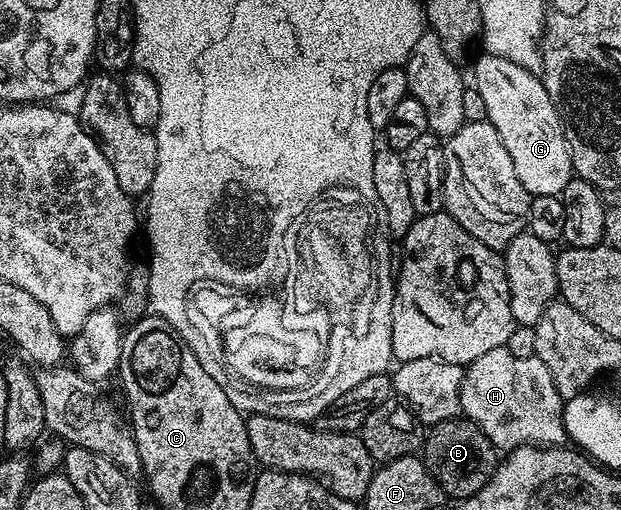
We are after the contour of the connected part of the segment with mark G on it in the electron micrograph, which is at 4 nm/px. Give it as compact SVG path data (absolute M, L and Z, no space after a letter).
M485 53L474 63L472 87L484 99L487 120L500 133L512 165L516 165L516 177L529 195L561 196L564 185L575 178L574 162L570 156L570 143L566 139L566 128L558 116L548 89L535 72L524 69L513 61L504 61Z

